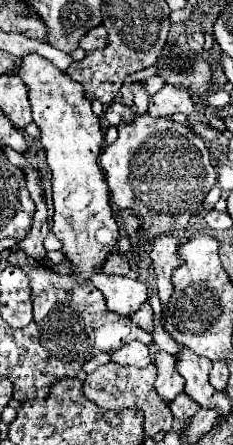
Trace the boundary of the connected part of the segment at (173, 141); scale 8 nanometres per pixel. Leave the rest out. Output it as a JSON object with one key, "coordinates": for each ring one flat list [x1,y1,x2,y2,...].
{"coordinates":[[151,115,135,117,133,123,121,123,119,137,115,143,105,147,105,155,101,155,101,167,105,169,105,179,111,191,111,201,117,209,133,211,141,221,141,239,151,241,159,233,181,231,189,223,189,217,203,207,203,201,211,187,217,181,217,171,211,163,211,155,203,143,203,139,191,133,185,125,175,125,167,117,153,119]]}

